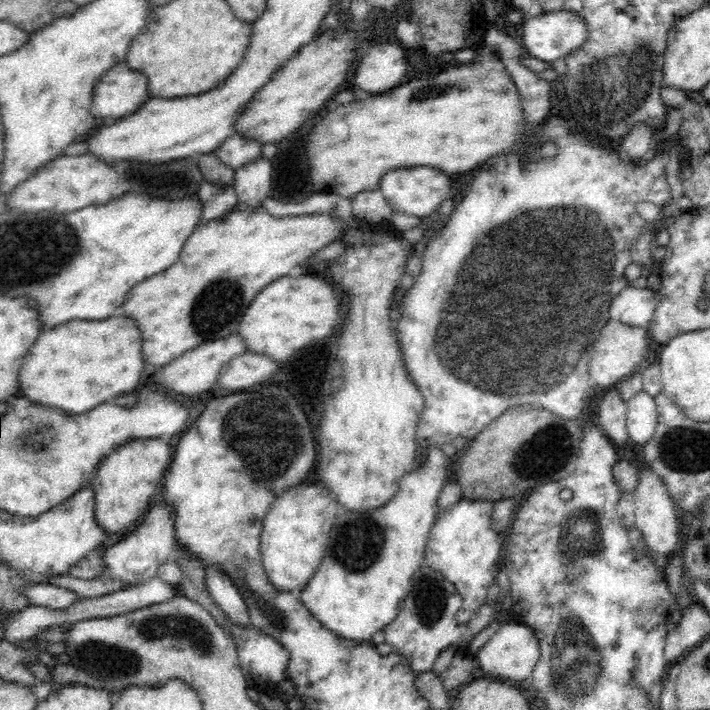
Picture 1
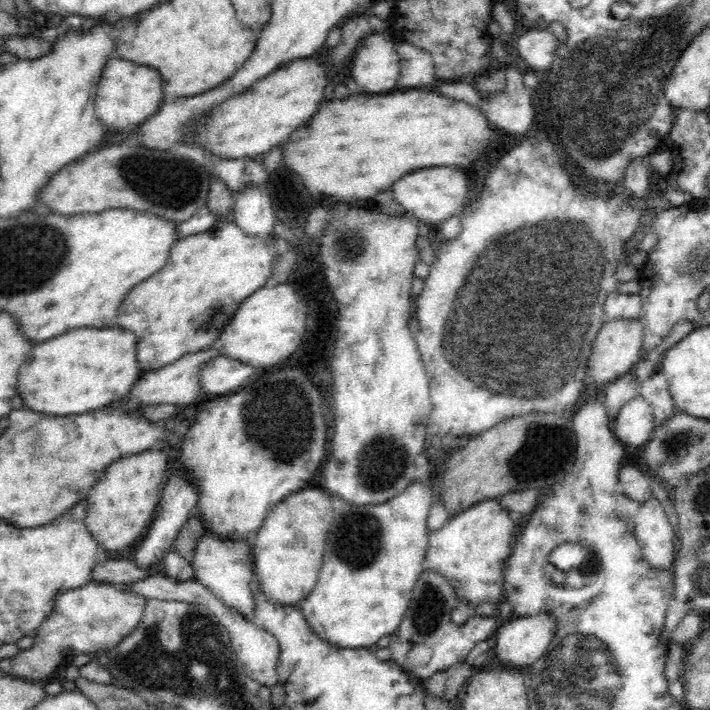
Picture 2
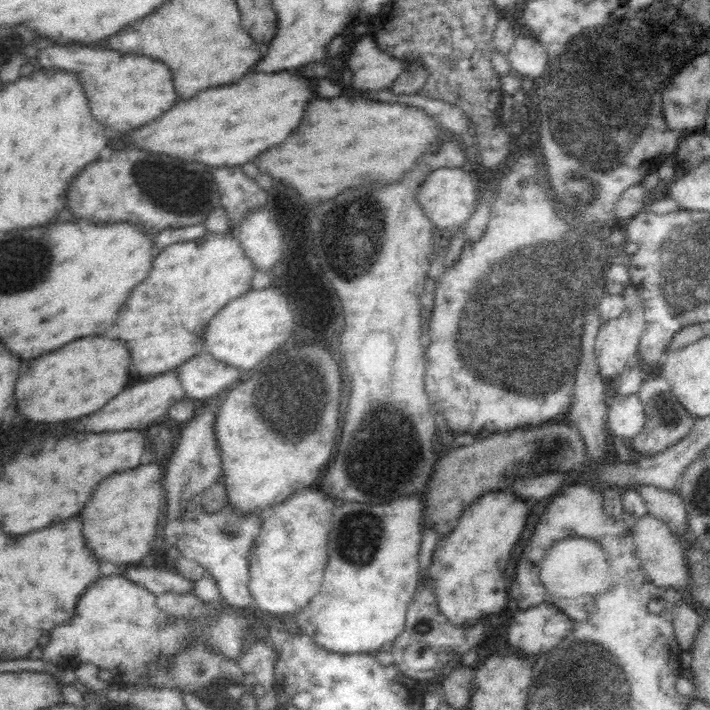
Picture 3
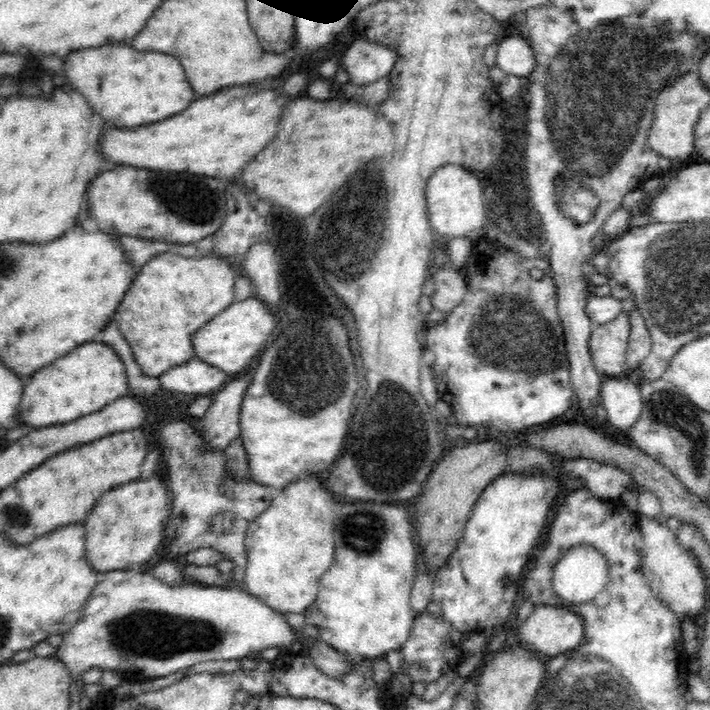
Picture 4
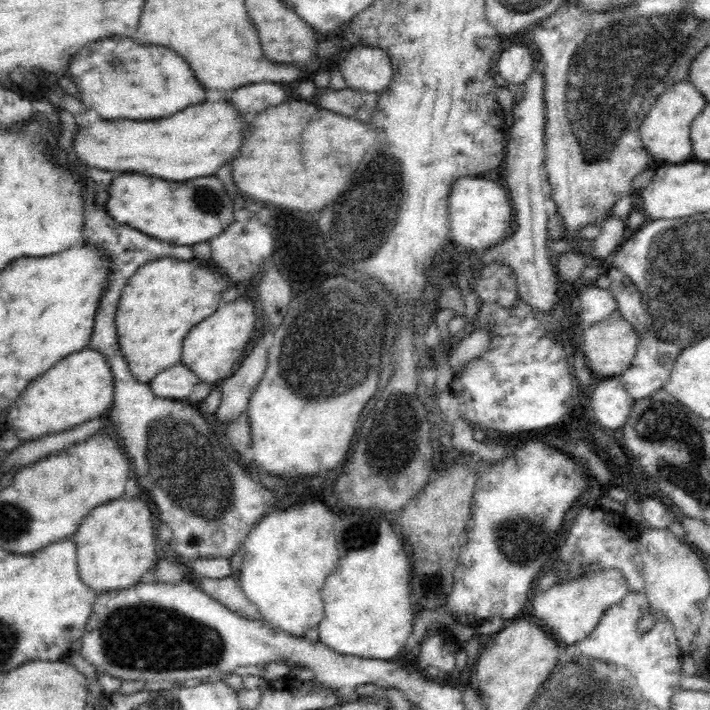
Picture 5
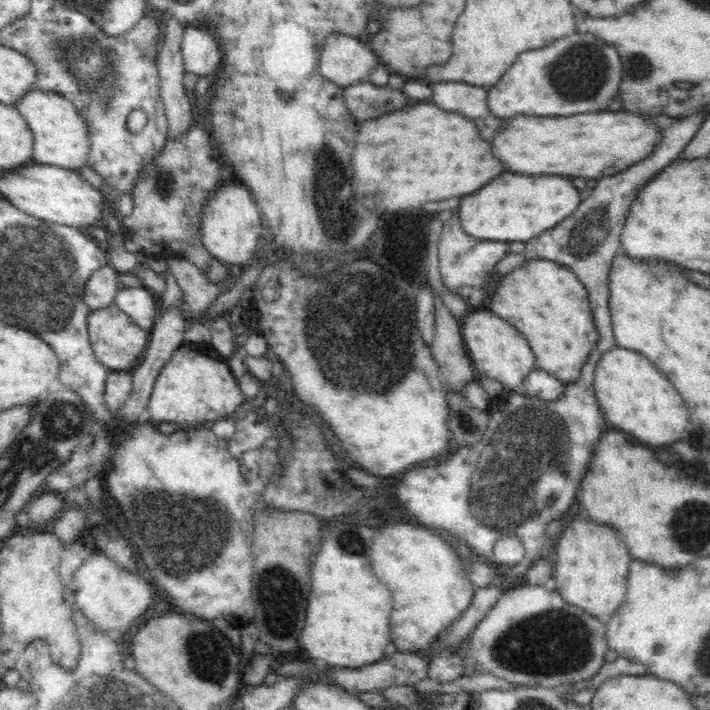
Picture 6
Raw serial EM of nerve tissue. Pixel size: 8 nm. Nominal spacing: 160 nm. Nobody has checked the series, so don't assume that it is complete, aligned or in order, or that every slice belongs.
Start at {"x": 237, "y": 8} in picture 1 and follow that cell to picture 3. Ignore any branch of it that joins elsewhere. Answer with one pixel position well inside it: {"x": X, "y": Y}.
{"x": 259, "y": 17}

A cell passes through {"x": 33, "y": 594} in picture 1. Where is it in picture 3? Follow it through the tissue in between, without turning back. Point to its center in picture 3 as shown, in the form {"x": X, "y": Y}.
{"x": 116, "y": 625}

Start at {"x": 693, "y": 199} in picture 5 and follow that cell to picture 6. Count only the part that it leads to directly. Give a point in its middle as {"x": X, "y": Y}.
{"x": 58, "y": 195}

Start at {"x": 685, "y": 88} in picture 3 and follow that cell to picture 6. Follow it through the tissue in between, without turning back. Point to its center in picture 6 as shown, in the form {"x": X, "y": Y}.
{"x": 60, "y": 136}

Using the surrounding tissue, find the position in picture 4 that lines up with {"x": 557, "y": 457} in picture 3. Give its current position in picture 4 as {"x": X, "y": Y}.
{"x": 562, "y": 451}

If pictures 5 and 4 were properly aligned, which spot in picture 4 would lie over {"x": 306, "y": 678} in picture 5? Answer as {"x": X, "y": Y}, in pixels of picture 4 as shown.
{"x": 304, "y": 667}

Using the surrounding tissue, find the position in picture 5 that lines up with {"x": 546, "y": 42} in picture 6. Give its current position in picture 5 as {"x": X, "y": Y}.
{"x": 163, "y": 42}

